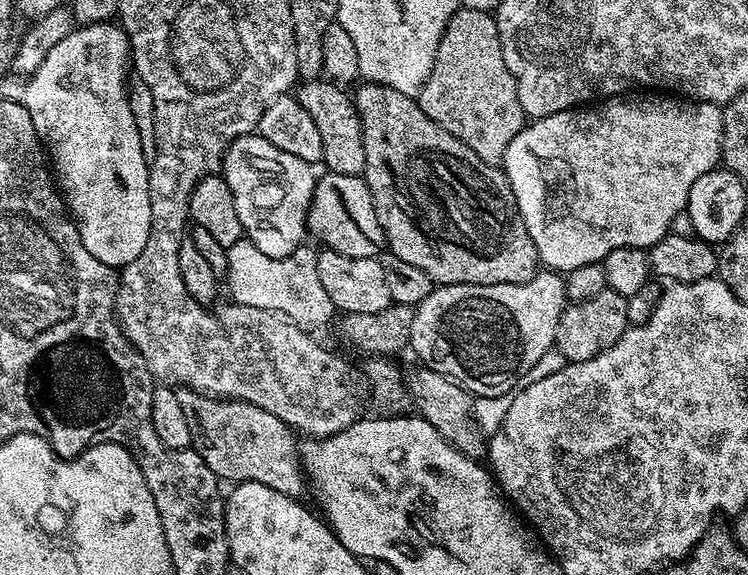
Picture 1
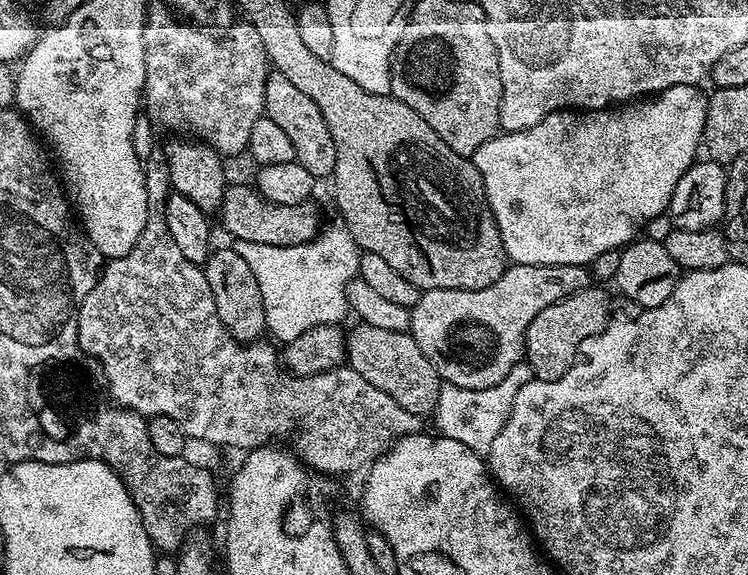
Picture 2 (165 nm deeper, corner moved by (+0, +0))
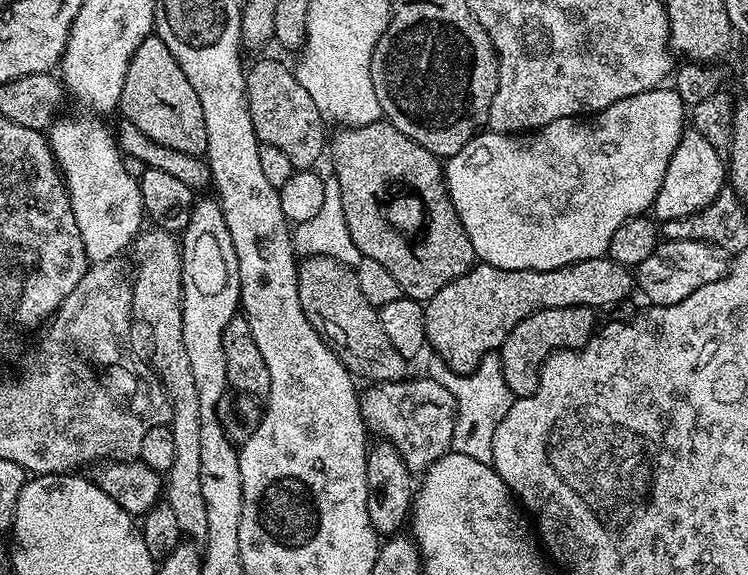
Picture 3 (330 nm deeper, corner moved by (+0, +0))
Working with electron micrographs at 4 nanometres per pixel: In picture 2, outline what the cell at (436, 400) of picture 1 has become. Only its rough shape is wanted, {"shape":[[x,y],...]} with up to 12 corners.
{"shape":[[362,322],[347,365],[421,418],[442,381],[411,333]]}

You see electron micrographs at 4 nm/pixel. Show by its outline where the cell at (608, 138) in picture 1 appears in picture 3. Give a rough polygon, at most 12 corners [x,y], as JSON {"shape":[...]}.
{"shape":[[668,86],[447,157],[477,261],[607,253],[686,130]]}

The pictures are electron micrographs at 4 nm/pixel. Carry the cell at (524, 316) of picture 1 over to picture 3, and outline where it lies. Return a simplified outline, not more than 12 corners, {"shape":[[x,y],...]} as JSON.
{"shape":[[607,255],[554,270],[477,263],[424,304],[427,347],[472,372],[543,308],[607,310]]}

